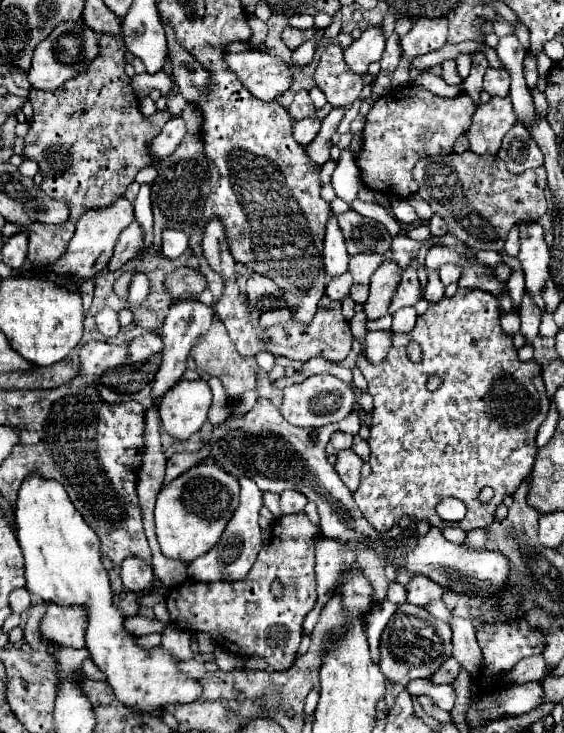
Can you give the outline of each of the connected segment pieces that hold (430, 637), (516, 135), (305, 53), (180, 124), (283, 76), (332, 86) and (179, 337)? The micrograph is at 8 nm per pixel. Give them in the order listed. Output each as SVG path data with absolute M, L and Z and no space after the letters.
M405 602L397 608L381 634L379 666L387 680L407 686L411 680L431 678L439 670L439 666L451 656L451 652L451 628L445 622L433 618L425 608Z
M515 124L505 134L497 156L509 166L509 172L513 172L513 174L521 174L525 170L543 166L543 154L539 150L537 142L521 124Z
M315 40L303 42L303 44L301 44L297 50L293 50L293 54L291 54L293 66L295 66L295 68L305 68L305 66L313 60L313 54L315 54Z
M175 116L171 118L171 122L167 122L167 126L163 126L161 134L153 140L151 144L151 154L157 156L157 158L165 158L165 156L171 156L177 146L183 142L187 130L185 130L185 122L181 116Z
M229 52L223 60L229 70L237 74L241 84L259 100L271 102L291 86L293 74L289 72L289 64L265 52Z
M333 44L327 46L319 60L319 66L315 70L315 82L325 92L327 102L341 108L349 108L363 90L361 76L355 76L347 70L341 46Z
M187 298L187 300L175 300L165 316L163 328L161 328L161 336L163 336L163 362L159 366L159 372L155 374L155 382L153 382L153 394L155 398L161 396L165 390L169 390L175 382L181 380L183 372L185 372L185 360L191 352L191 348L205 336L205 332L209 330L213 320L213 310L205 304L201 304L195 298Z

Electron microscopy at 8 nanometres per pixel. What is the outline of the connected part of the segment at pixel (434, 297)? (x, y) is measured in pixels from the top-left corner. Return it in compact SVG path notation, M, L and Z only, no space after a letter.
M427 272L427 286L425 286L425 294L423 294L423 298L433 306L433 304L437 304L437 302L441 302L441 298L445 296L443 294L443 284L441 284L441 280L437 278L437 272Z

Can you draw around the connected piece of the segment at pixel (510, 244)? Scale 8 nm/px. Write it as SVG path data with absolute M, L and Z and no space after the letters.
M527 220L527 222L517 222L517 224L511 228L511 232L509 232L507 240L505 240L505 252L507 252L507 256L517 256L517 254L519 254L519 232L521 232L523 228L531 226L531 224L533 224L533 222Z

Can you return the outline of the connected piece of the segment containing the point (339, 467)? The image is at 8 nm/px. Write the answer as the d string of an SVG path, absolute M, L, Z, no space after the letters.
M351 448L341 450L341 452L337 454L335 470L337 470L337 474L341 476L343 484L345 484L351 492L357 490L357 486L359 486L359 472L361 472L361 466L363 466L363 460L361 460Z

